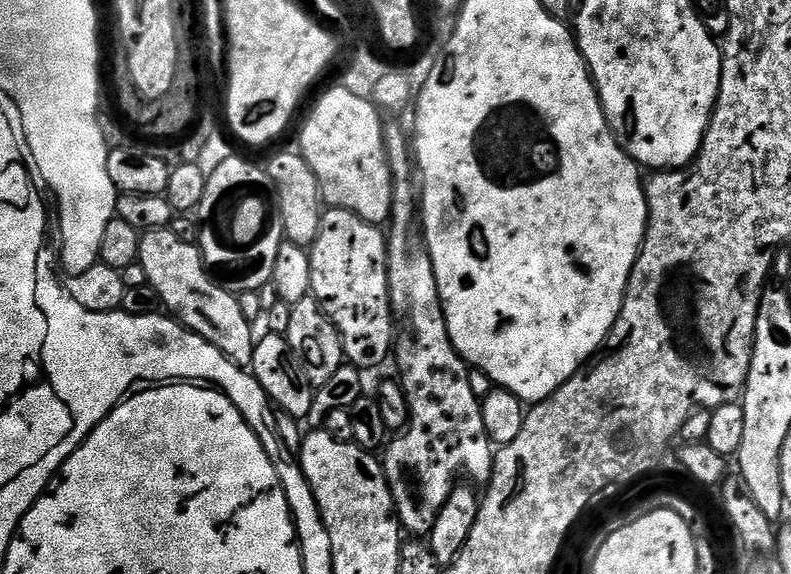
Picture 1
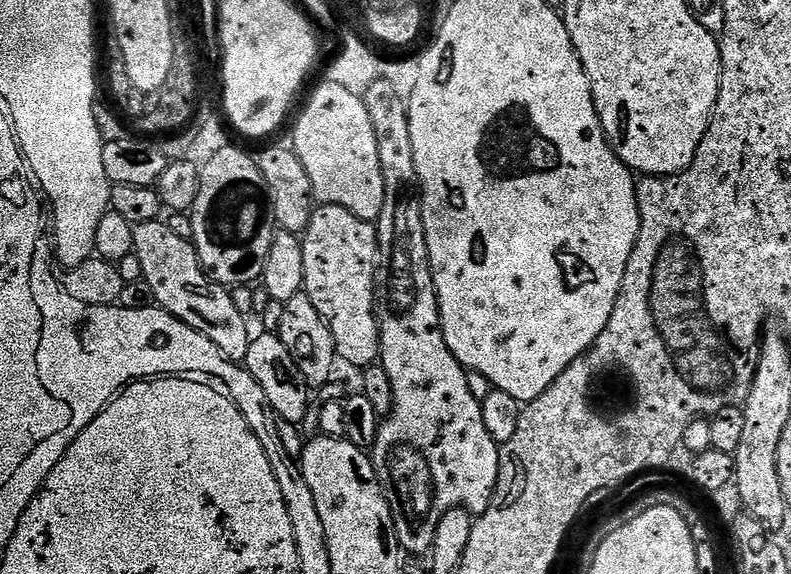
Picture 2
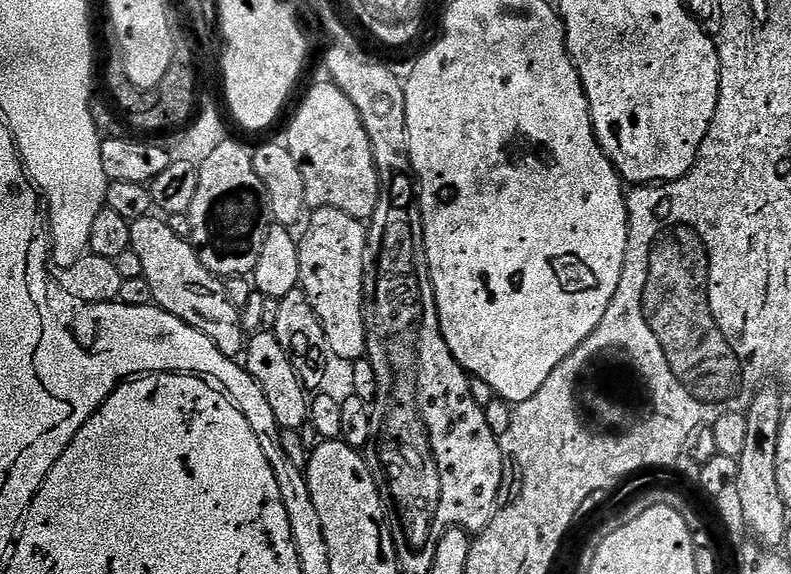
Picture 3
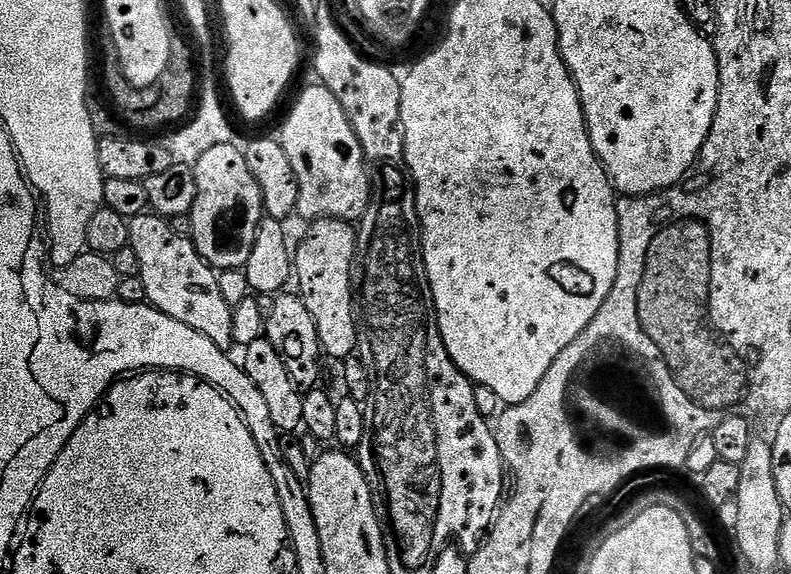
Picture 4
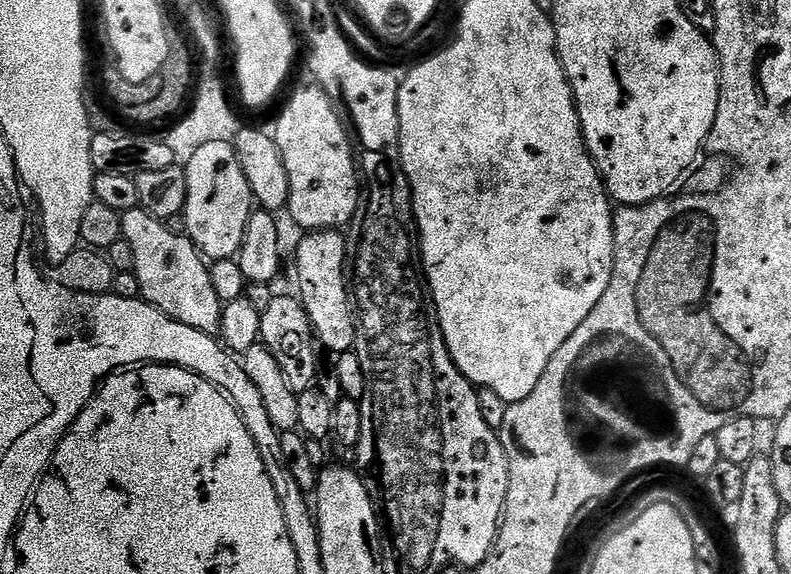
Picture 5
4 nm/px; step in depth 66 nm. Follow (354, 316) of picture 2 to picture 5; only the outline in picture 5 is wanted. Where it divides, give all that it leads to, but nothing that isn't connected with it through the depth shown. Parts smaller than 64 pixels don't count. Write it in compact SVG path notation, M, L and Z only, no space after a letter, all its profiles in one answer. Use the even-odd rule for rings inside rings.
M308 230L303 233L300 245L296 248L296 280L300 283L298 299L304 305L312 323L313 333L319 347L331 354L351 352L356 346L356 326L354 323L354 304L350 299L350 281L344 270L348 242L340 230Z

